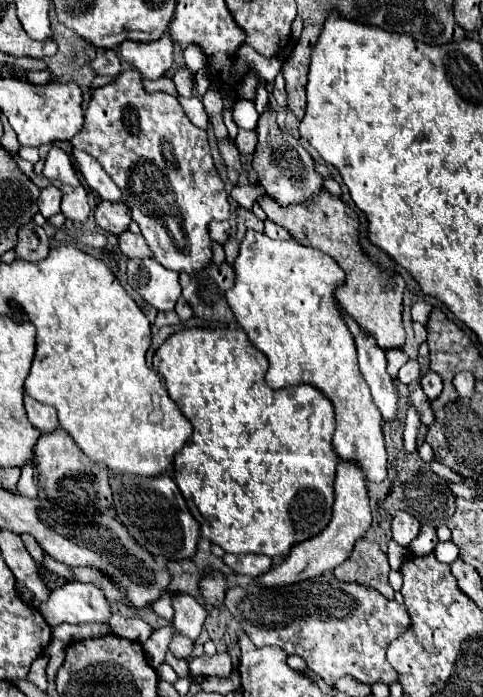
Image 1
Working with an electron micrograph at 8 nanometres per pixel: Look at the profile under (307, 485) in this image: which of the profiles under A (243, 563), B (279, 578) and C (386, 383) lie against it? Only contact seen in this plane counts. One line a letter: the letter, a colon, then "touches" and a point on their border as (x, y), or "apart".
A: touches (250, 553)
B: touches (330, 516)
C: apart

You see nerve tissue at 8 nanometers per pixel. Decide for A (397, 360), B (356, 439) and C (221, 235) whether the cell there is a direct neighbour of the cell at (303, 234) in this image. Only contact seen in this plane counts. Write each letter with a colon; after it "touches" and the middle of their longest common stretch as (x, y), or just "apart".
A: touches (391, 348)
B: touches (332, 259)
C: apart

